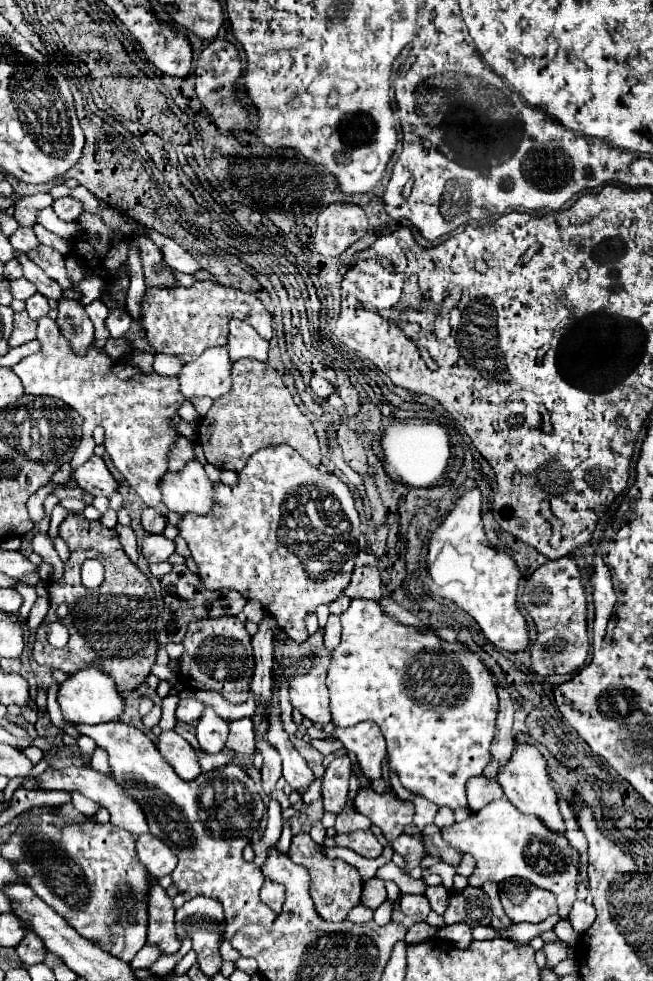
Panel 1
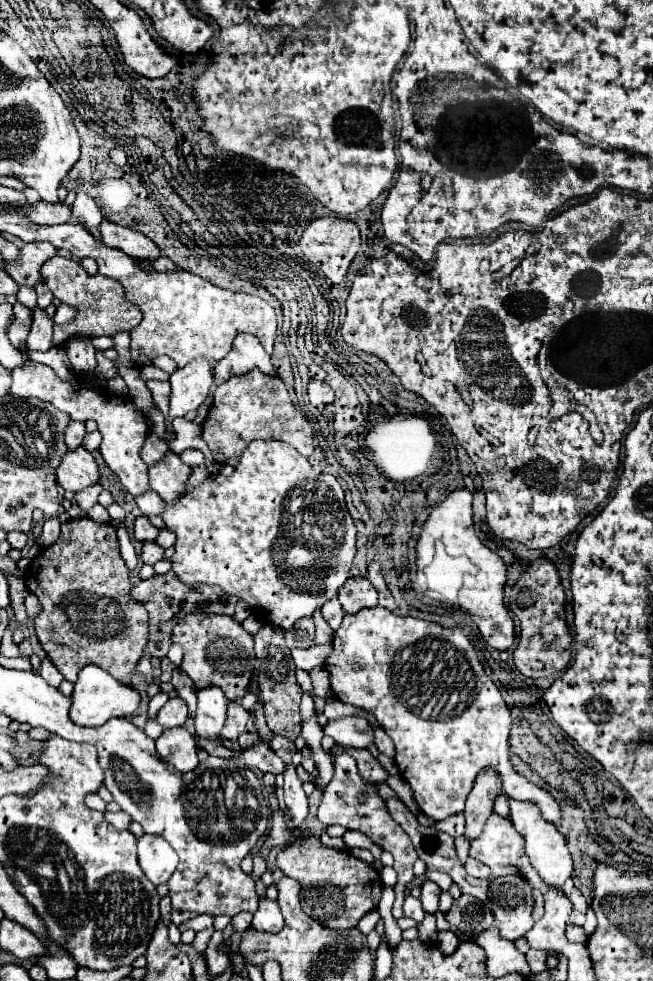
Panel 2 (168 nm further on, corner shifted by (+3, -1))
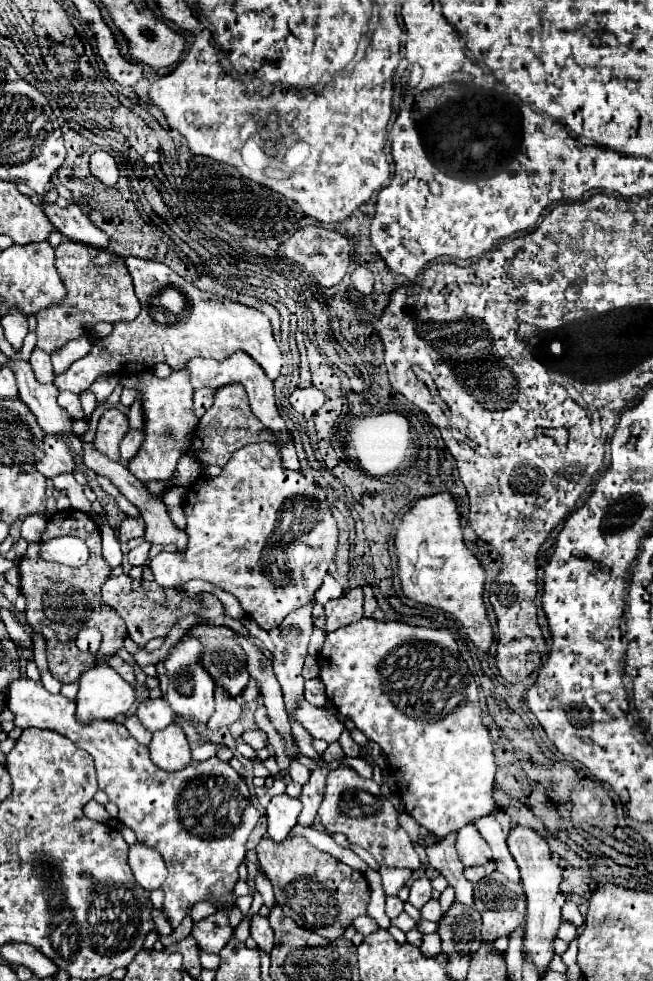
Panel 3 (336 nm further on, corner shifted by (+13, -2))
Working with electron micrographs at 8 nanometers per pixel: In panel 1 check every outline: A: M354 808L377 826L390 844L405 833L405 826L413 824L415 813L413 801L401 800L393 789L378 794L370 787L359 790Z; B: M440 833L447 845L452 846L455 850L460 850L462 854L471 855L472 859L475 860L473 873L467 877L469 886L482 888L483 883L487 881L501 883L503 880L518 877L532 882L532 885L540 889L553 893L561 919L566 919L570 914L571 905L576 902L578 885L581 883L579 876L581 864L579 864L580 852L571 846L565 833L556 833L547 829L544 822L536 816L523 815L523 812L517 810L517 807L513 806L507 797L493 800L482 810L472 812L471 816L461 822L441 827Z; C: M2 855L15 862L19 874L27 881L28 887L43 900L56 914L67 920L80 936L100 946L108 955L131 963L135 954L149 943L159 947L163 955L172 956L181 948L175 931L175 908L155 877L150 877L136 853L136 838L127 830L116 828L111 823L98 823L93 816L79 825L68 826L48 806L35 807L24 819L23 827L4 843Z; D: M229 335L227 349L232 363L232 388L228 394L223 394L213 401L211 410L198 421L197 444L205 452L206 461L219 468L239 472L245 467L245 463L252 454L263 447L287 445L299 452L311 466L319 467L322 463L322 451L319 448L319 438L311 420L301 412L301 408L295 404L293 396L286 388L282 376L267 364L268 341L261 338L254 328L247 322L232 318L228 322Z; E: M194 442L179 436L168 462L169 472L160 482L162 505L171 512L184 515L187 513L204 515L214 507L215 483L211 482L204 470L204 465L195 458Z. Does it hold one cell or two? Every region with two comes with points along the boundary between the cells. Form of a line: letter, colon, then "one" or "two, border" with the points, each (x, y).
A: one
B: one
C: two, border (151, 878), (147, 882), (147, 942)
D: two, border (265, 362), (253, 357), (242, 357), (232, 363)
E: two, border (196, 461), (191, 460), (181, 470), (169, 471)

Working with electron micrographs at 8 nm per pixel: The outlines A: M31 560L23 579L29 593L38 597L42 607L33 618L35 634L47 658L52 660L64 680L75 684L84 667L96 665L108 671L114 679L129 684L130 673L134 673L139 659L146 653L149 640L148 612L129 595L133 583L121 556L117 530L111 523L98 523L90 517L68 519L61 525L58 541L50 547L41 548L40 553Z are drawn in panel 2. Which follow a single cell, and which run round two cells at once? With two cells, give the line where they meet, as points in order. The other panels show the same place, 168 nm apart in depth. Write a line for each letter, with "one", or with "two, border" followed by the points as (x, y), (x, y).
A: one

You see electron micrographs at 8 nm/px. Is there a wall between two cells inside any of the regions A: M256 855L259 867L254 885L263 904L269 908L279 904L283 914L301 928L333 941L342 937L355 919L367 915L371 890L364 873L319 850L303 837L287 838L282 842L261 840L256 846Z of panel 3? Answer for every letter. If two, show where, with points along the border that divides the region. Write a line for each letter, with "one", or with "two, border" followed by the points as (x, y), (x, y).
A: two, border (259, 867), (272, 886), (275, 902)

